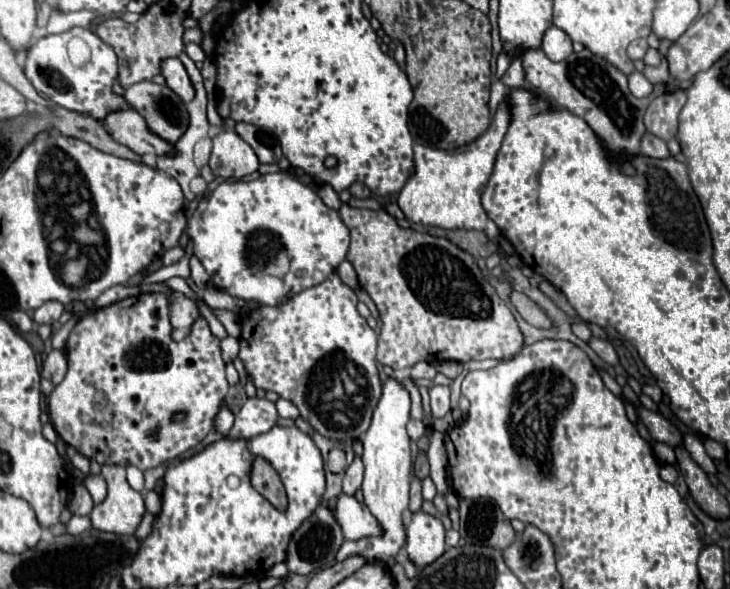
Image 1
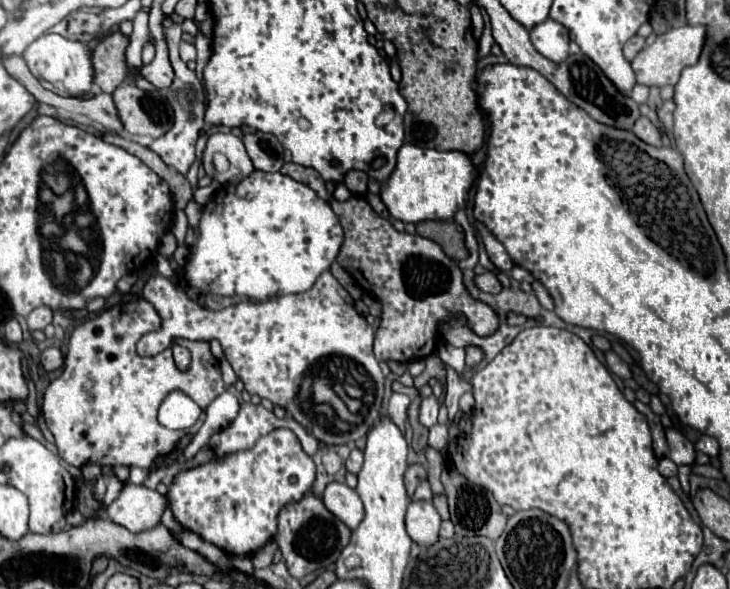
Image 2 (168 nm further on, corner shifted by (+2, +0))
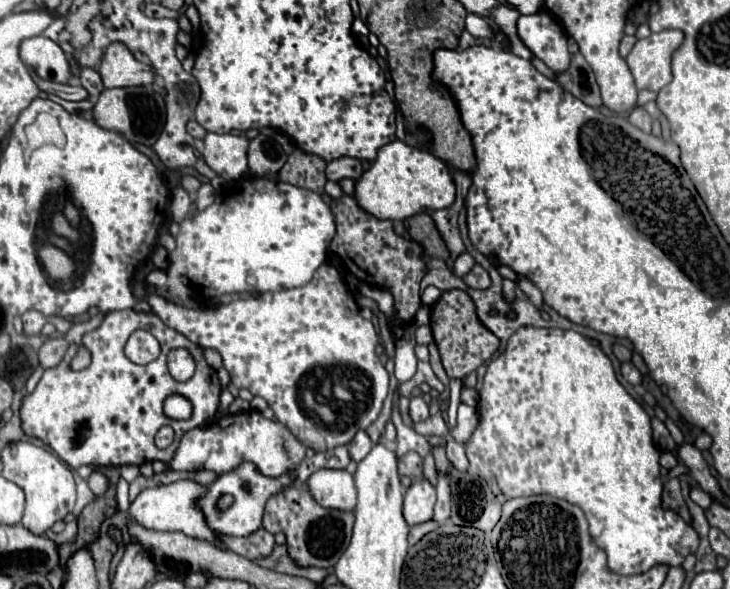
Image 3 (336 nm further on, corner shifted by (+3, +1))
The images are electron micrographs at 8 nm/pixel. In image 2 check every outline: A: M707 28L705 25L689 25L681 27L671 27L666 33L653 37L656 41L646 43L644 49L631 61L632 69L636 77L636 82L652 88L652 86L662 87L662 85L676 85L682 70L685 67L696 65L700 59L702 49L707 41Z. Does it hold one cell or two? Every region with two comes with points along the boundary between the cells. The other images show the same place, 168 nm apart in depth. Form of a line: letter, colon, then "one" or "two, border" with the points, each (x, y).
A: one

